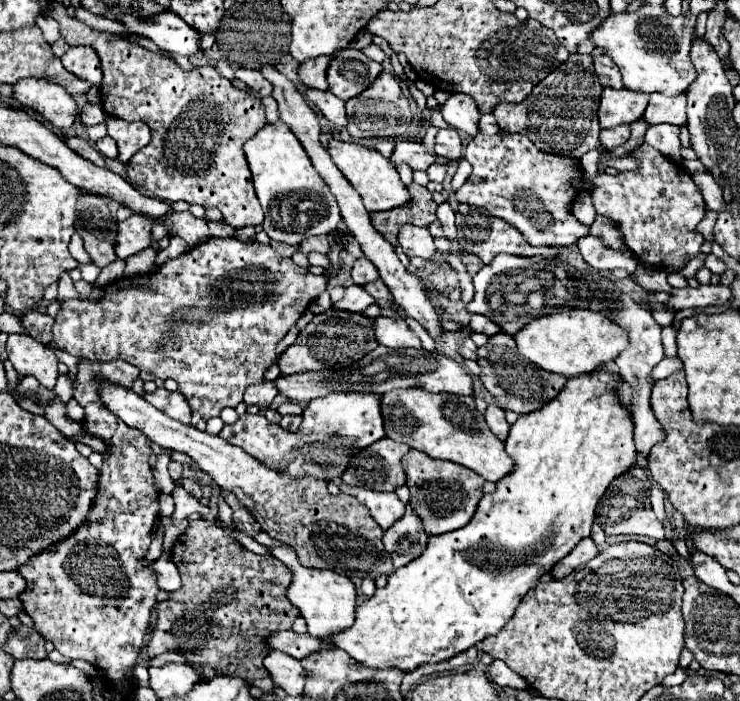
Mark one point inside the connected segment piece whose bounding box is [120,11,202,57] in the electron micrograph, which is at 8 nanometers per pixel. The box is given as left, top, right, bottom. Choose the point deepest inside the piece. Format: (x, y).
(170, 32)

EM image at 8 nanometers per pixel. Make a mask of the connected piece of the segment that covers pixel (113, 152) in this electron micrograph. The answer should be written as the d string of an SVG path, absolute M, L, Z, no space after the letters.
M102 137L96 141L96 149L100 155L104 157L118 157L118 147L116 147L116 141L112 141L112 137Z

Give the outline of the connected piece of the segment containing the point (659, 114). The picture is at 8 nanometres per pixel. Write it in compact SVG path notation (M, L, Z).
M652 93L650 103L644 111L644 119L648 121L648 125L656 123L686 125L686 93L674 97Z

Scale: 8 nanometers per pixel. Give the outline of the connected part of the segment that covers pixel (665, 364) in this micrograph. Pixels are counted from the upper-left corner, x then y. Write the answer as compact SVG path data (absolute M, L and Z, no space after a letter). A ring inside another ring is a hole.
M664 357L664 359L652 369L652 381L654 381L654 379L664 379L664 377L672 375L672 373L678 371L678 369L682 369L680 359L668 359L668 357Z

